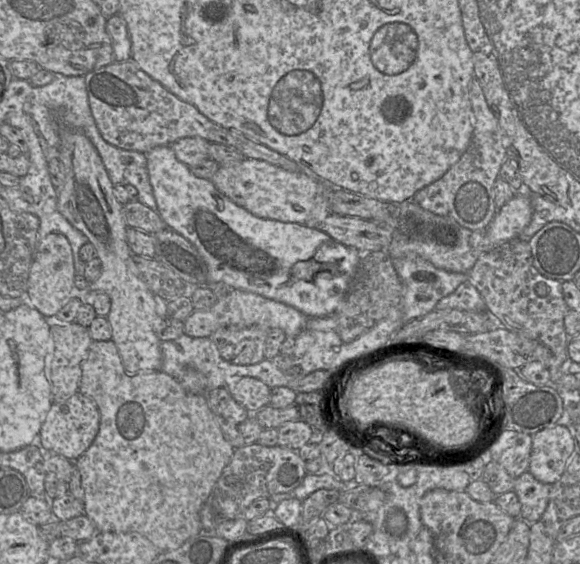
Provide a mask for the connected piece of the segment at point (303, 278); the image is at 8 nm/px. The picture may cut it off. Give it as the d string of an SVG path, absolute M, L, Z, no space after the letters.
M170 146L155 147L145 155L156 212L167 227L190 241L202 256L207 267L207 281L203 286L223 284L228 288L255 293L289 305L308 318L330 316L335 312L353 284L364 253L334 241L316 228L253 215L220 193L211 180L196 177L175 157Z

